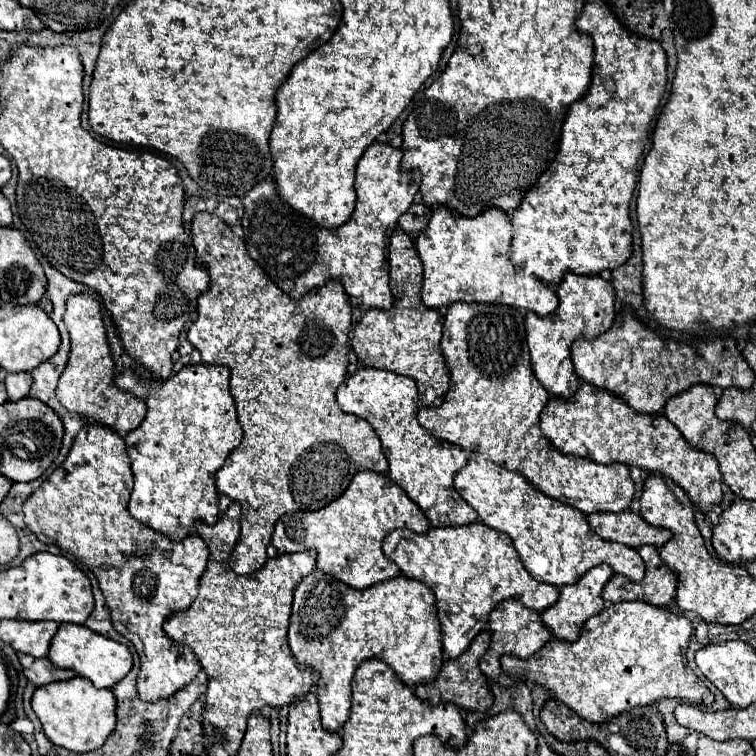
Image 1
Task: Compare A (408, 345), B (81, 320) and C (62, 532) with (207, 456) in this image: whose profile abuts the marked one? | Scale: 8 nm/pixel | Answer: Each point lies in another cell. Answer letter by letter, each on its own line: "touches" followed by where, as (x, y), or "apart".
A: apart
B: touches (135, 397)
C: touches (129, 498)

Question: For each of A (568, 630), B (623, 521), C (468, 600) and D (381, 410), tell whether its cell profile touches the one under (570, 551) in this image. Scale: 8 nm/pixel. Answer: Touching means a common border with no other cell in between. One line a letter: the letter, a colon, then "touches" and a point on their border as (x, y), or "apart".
A: touches (587, 571)
B: touches (606, 539)
C: touches (518, 555)
D: touches (459, 493)

